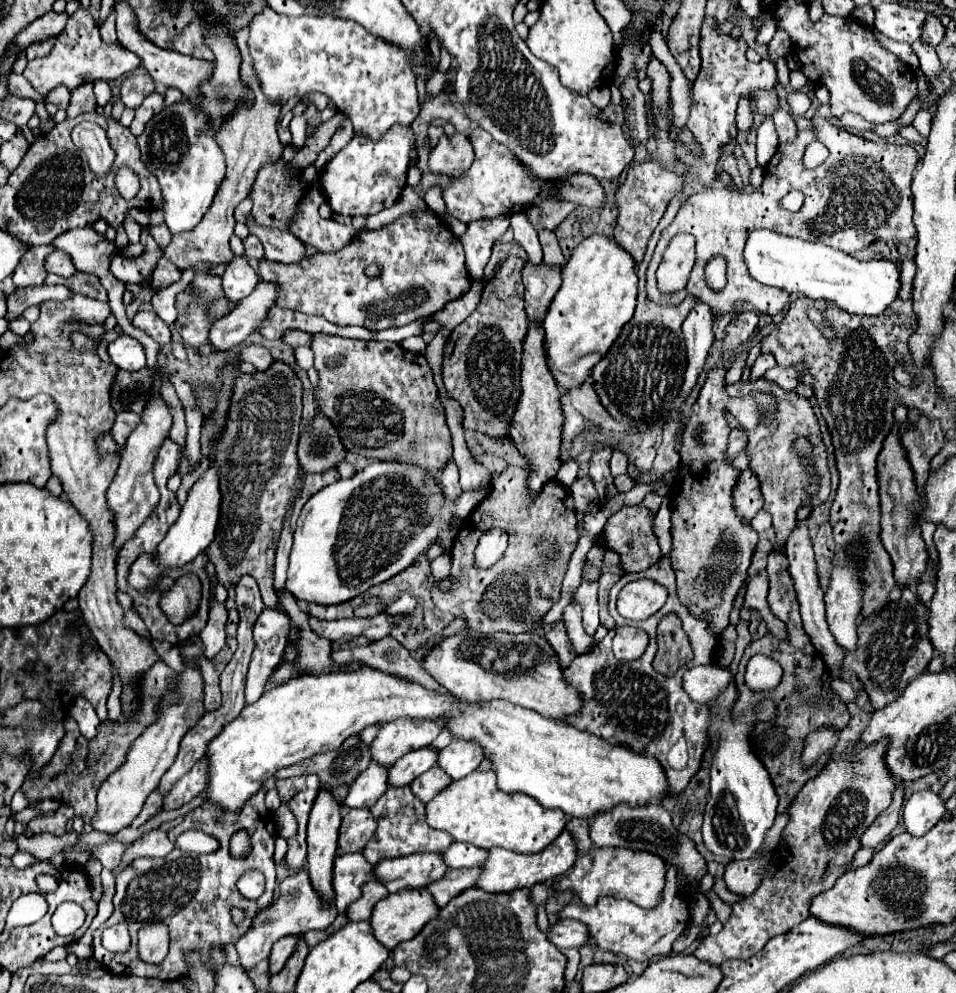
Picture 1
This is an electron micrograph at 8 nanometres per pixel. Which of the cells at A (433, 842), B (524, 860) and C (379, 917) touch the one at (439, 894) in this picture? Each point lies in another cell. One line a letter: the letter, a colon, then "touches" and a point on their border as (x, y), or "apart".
A: apart
B: touches (479, 877)
C: touches (433, 897)

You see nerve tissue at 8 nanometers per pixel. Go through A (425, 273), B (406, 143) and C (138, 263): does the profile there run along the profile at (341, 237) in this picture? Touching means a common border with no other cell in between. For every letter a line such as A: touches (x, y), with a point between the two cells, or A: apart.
A: touches (341, 249)
B: touches (322, 191)
C: apart

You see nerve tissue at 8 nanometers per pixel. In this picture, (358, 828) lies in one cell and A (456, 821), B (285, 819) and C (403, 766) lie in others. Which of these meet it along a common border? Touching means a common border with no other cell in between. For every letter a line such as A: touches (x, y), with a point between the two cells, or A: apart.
A: apart
B: apart
C: apart

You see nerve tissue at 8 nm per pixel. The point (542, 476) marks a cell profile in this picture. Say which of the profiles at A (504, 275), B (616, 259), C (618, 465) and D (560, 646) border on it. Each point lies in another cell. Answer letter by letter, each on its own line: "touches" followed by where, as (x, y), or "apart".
A: touches (518, 379)
B: touches (546, 362)
C: apart
D: apart

